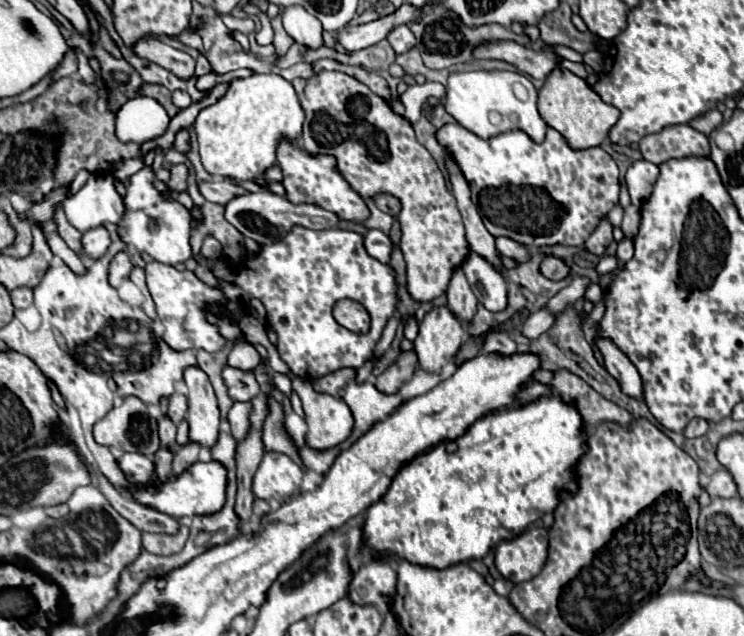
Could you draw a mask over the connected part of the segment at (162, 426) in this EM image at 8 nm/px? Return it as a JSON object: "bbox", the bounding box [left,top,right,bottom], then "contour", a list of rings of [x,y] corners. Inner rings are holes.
{"bbox":[158,416,176,448],"contour":[[[162,416],[158,420],[158,434],[160,434],[160,442],[162,446],[174,446],[176,448],[176,424],[168,418],[168,416]]]}

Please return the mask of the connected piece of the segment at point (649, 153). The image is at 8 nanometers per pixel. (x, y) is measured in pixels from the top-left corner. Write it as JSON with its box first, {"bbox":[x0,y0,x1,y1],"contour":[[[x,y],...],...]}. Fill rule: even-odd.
{"bbox":[638,124,710,164],"contour":[[[688,124],[666,126],[656,134],[644,136],[638,142],[638,146],[640,146],[642,156],[654,164],[662,164],[670,158],[680,158],[680,156],[708,156],[710,154],[708,138]]]}

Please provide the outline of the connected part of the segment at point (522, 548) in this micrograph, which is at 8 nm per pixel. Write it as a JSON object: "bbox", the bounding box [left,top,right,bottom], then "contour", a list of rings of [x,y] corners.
{"bbox":[496,528,548,584],"contour":[[[528,528],[514,540],[500,542],[496,548],[496,568],[514,584],[534,578],[548,558],[546,528]]]}

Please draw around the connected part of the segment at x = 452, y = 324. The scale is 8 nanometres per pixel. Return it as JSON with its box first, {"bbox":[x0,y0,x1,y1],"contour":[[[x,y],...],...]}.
{"bbox":[414,306,464,374],"contour":[[[448,306],[432,308],[420,322],[420,330],[414,340],[420,368],[430,374],[438,374],[458,352],[464,338],[464,326]]]}

